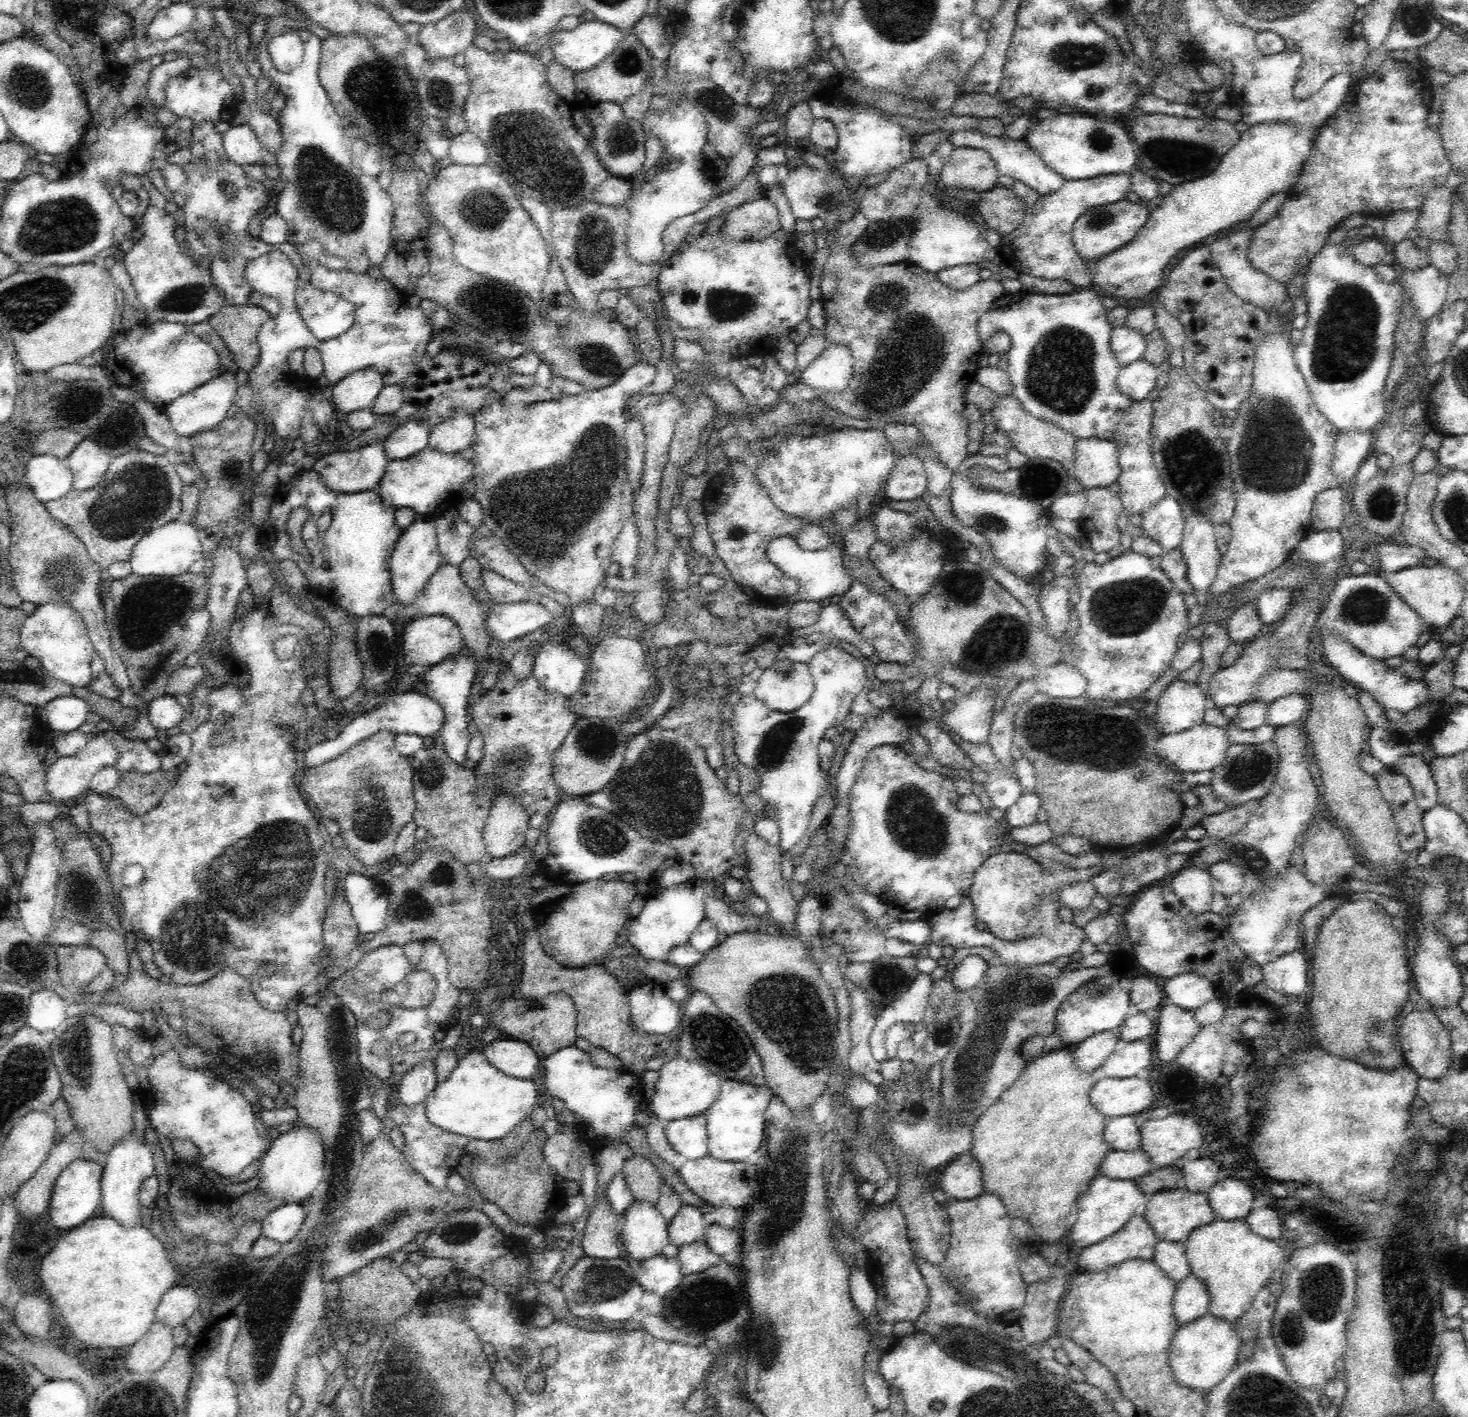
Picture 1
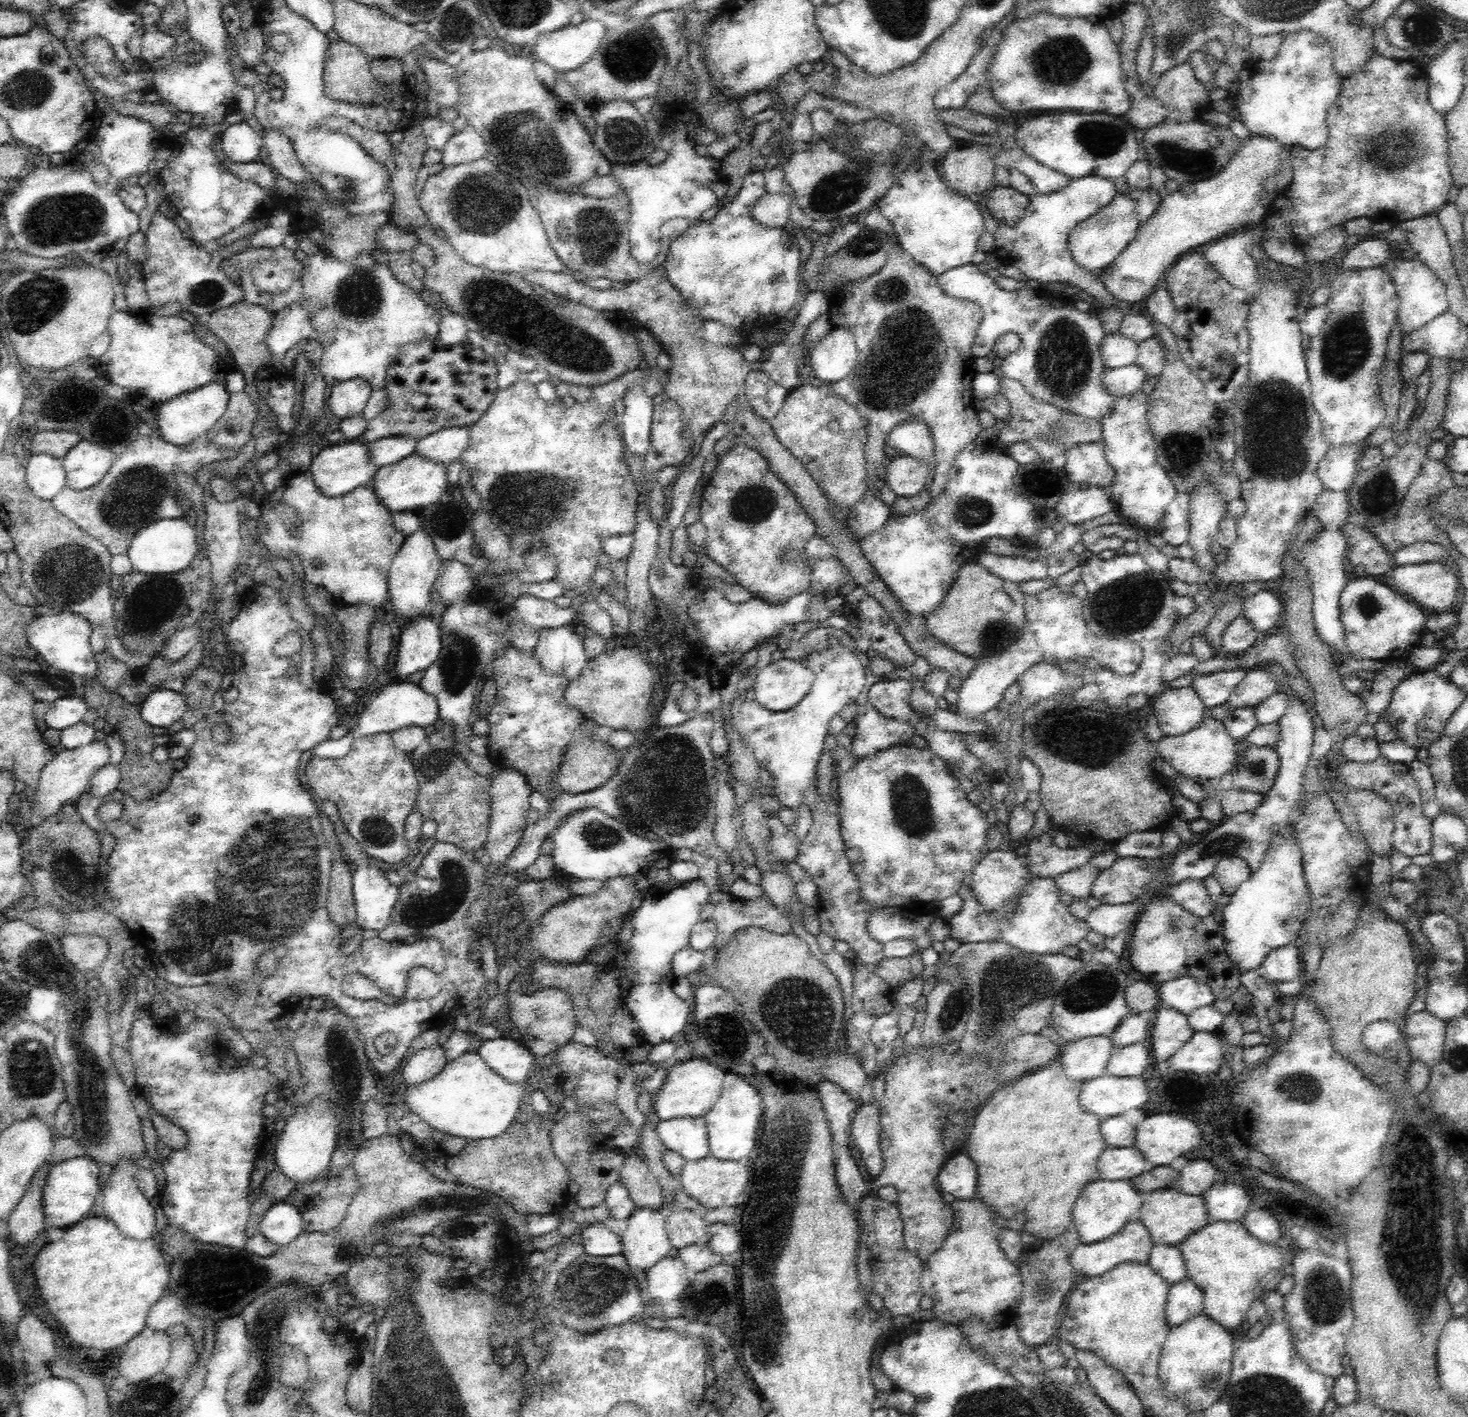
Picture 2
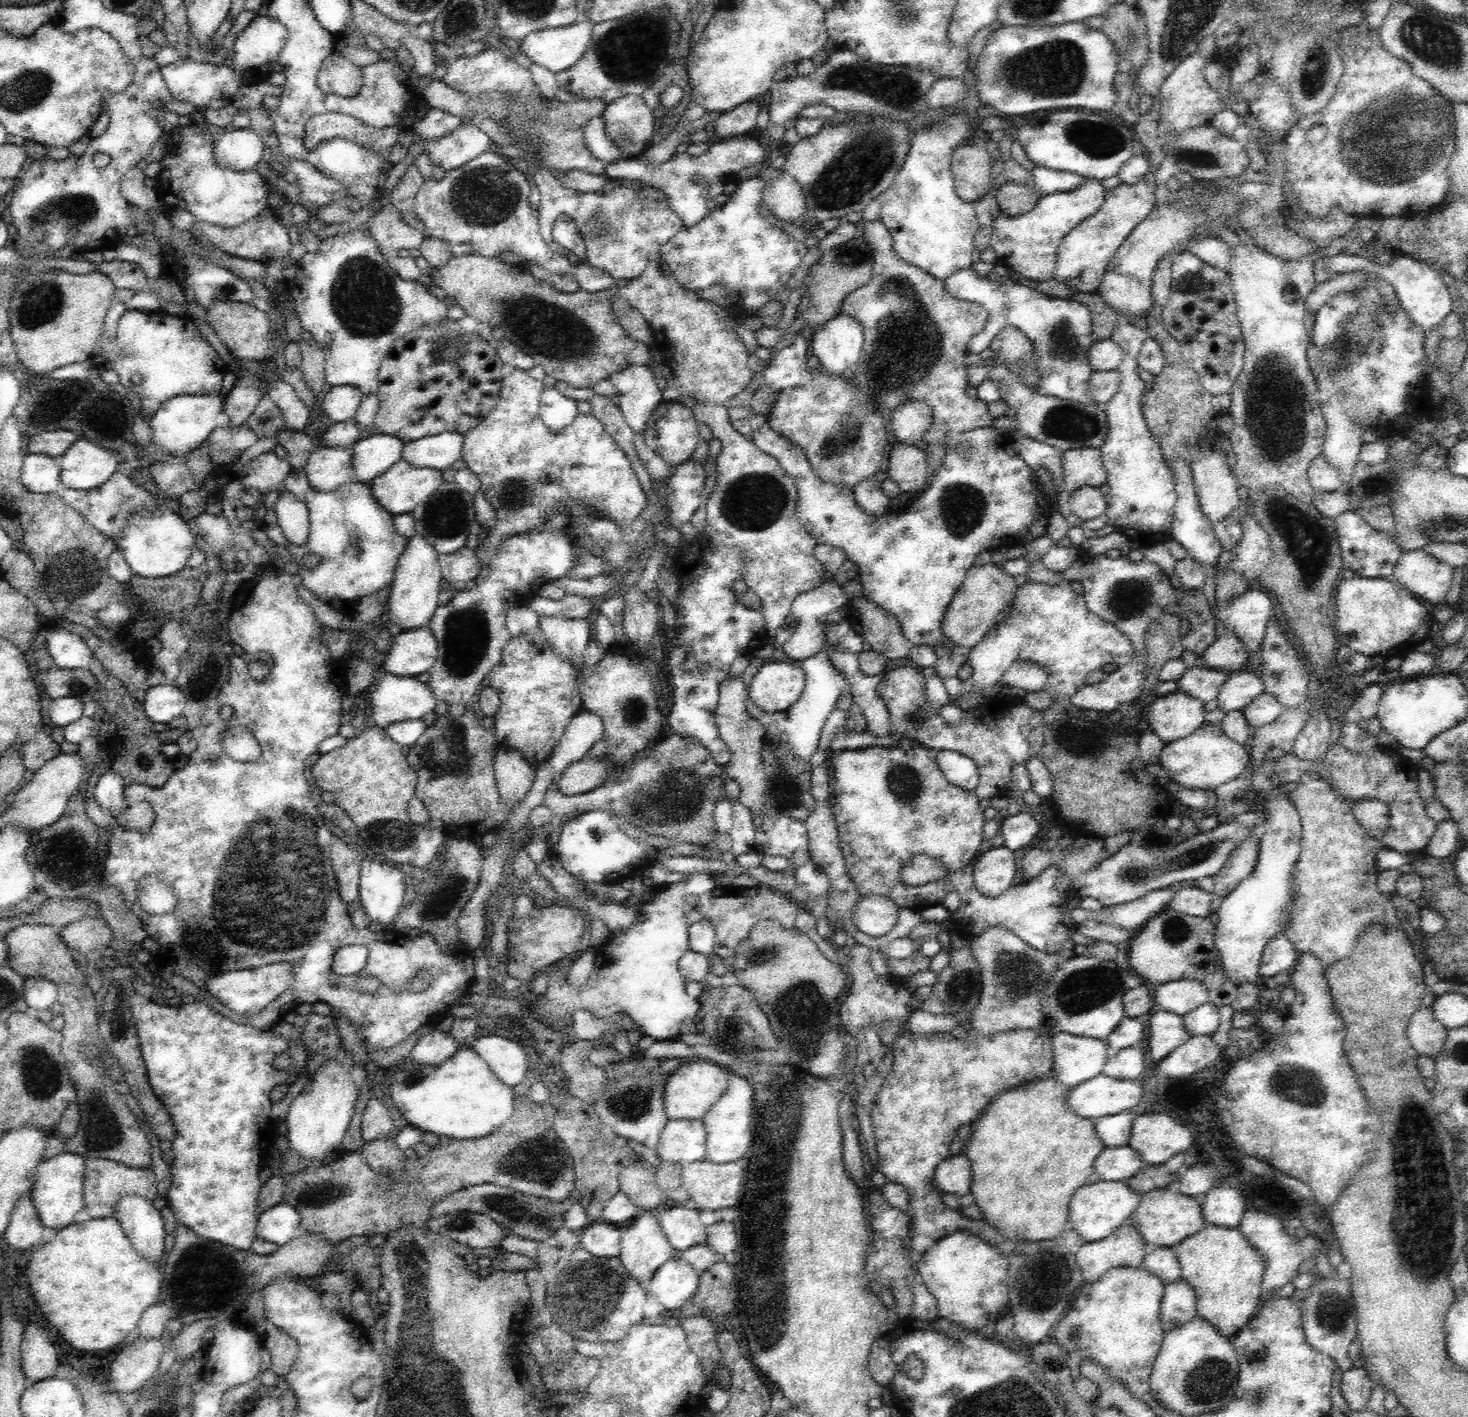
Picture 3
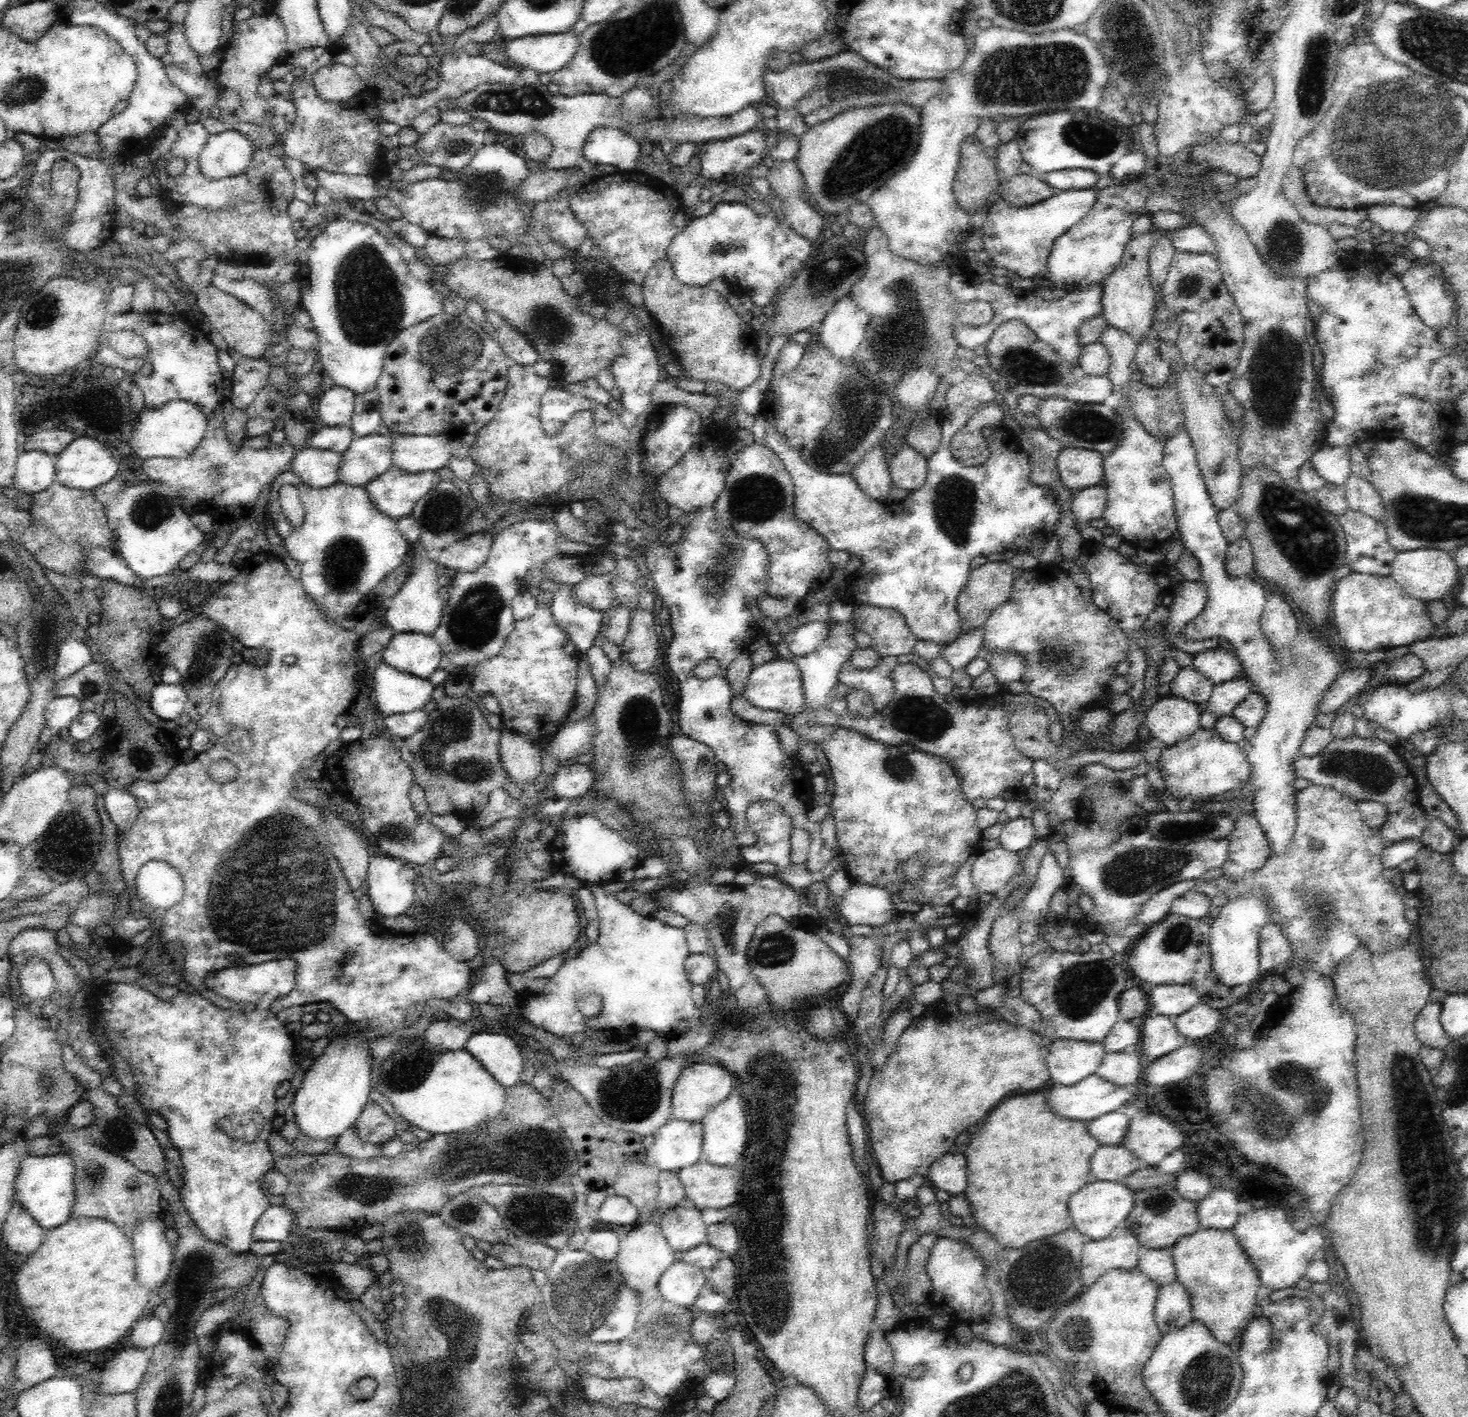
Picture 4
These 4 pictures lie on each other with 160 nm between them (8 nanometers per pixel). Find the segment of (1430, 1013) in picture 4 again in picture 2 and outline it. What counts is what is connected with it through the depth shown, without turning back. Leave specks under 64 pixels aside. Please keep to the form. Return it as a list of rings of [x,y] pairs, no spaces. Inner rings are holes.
[[[1426,1009],[1412,1013],[1404,1021],[1402,1035],[1413,1060],[1420,1060],[1430,1069],[1442,1060],[1447,1022]]]

